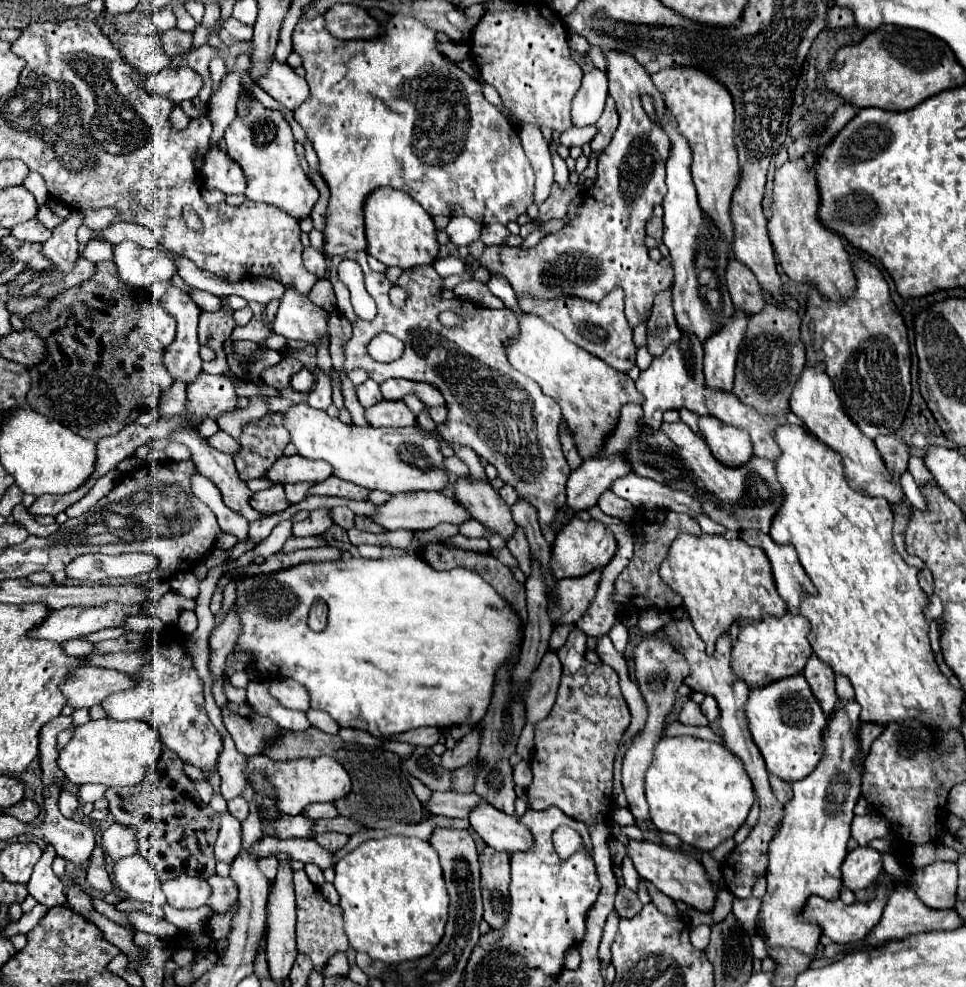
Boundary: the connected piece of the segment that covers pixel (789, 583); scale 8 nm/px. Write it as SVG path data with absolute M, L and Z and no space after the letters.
M742 531L740 539L746 541L748 545L764 549L764 553L768 555L768 559L772 563L772 573L776 579L778 593L788 603L790 613L800 611L800 601L806 595L816 595L816 587L812 585L812 581L808 581L808 575L804 573L802 565L798 563L796 551L792 547L776 545L770 539L770 535L756 533L756 531Z

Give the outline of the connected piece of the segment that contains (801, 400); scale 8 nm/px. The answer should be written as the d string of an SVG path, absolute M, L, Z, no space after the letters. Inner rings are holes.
M810 365L804 367L800 381L796 383L796 389L792 391L792 397L790 397L790 409L794 411L794 415L798 419L802 419L802 423L814 433L814 437L818 441L822 441L824 445L828 445L836 453L840 453L840 457L844 461L846 477L856 491L868 493L868 497L876 497L876 495L886 497L888 503L894 503L894 505L904 501L906 495L902 491L902 485L894 483L898 477L892 477L892 473L888 473L886 463L884 463L882 455L878 453L874 441L868 439L866 435L862 435L860 429L852 423L852 419L842 411L842 405L834 391L832 379L824 373L822 367L818 367L818 369L810 367Z

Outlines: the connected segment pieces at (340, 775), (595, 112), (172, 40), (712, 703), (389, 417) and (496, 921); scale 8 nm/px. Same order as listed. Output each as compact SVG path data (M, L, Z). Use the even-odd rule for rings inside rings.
M256 755L256 757L250 757L248 765L246 765L248 775L254 771L262 771L272 781L278 807L282 813L288 813L288 815L298 815L310 803L338 801L350 793L350 777L344 771L344 767L338 761L334 761L332 757L296 759L296 761L278 763L278 761L272 761L270 757Z
M598 69L586 73L582 79L582 87L572 99L572 125L574 127L594 125L604 111L606 97L608 97L606 73Z
M170 29L162 33L162 47L168 55L178 55L190 51L194 45L194 33L186 33L180 29Z
M708 695L704 701L702 701L700 709L702 709L702 713L706 715L706 719L708 719L708 721L714 721L714 719L718 719L718 715L720 715L716 699L714 699L714 697L710 697L710 695Z
M402 399L398 401L380 401L366 409L366 421L372 427L408 427L416 425L416 415L404 405Z
M496 849L480 853L480 889L484 899L484 921L492 929L500 929L508 921L510 909L510 855Z

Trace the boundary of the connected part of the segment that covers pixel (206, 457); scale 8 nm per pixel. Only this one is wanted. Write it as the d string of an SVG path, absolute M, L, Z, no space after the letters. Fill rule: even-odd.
M180 431L180 433L174 433L174 435L172 435L172 441L178 441L178 443L184 443L186 447L190 447L190 451L192 451L192 461L196 463L198 471L200 471L202 475L206 475L206 477L220 489L226 507L230 507L232 511L240 513L246 521L256 521L256 519L262 517L256 509L250 507L250 499L252 499L254 493L246 487L244 481L240 481L240 477L238 477L238 473L236 473L236 467L234 467L234 461L232 461L232 455L220 453L220 451L216 451L214 447L210 447L210 445L206 443L206 439L202 439L202 437L198 435L198 431Z

